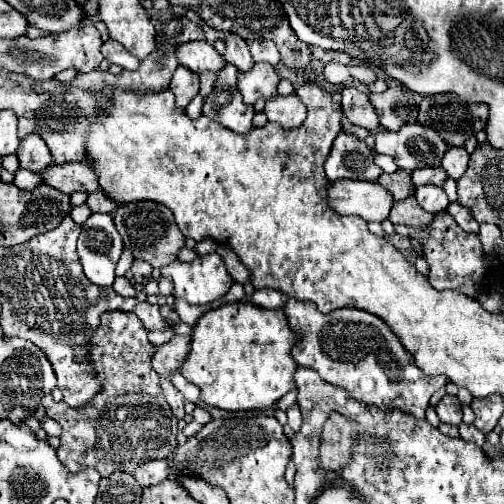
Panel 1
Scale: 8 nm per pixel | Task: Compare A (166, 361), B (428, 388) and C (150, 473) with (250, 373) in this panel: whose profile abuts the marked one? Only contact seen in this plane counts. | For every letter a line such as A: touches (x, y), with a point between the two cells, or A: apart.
A: touches (187, 355)
B: touches (295, 332)
C: apart

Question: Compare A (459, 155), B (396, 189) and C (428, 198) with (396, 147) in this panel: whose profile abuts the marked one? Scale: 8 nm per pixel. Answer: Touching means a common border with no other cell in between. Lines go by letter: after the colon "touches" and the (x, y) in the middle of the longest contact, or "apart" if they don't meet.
A: touches (442, 155)
B: touches (405, 170)
C: apart

